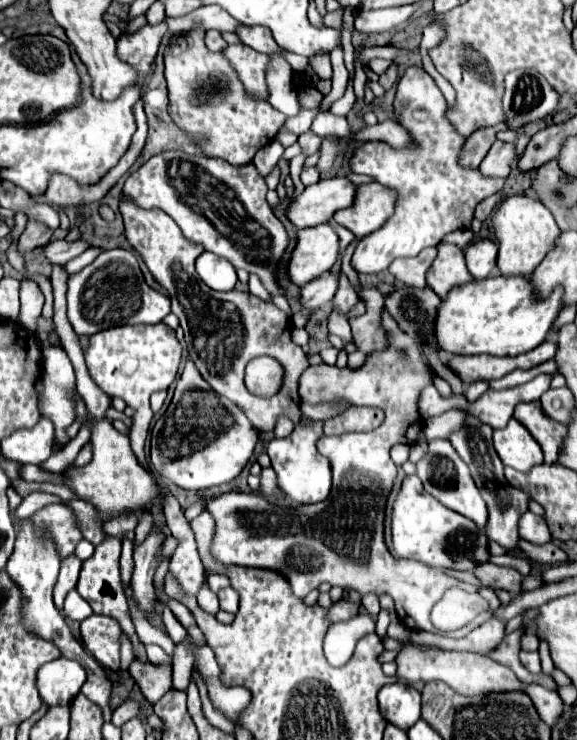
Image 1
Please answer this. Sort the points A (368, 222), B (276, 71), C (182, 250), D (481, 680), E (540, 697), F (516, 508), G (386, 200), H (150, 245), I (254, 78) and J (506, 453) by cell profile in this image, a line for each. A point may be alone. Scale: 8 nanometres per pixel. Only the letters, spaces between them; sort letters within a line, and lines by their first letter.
A G
B
C H
D
E
F
I
J

